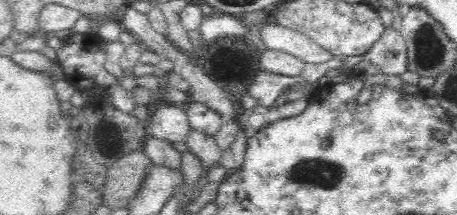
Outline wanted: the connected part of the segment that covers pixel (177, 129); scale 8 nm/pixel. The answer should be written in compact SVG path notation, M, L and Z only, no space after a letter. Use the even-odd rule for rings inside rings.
M168 104L158 107L148 119L148 135L168 142L180 142L188 136L191 126L181 104Z

